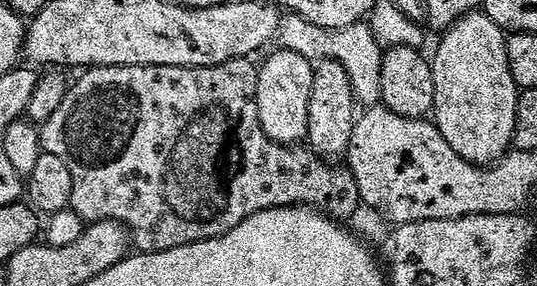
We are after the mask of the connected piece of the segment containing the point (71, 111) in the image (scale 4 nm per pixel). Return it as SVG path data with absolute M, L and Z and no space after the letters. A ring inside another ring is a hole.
M104 65L88 68L84 72L87 74L68 88L56 113L46 122L47 133L45 129L41 145L46 152L66 161L73 175L72 210L87 219L99 219L106 215L124 226L132 225L143 233L152 233L159 243L178 242L183 228L210 222L217 214L230 210L229 201L217 201L218 190L214 186L219 180L217 169L221 166L222 126L219 118L223 116L223 109L218 92L213 92L215 87L217 89L216 70L207 68ZM83 141L123 142L120 145L103 145L99 153L90 153ZM196 202L199 202L199 209L207 203L207 209L199 213L199 218L187 217L187 213L195 209Z

